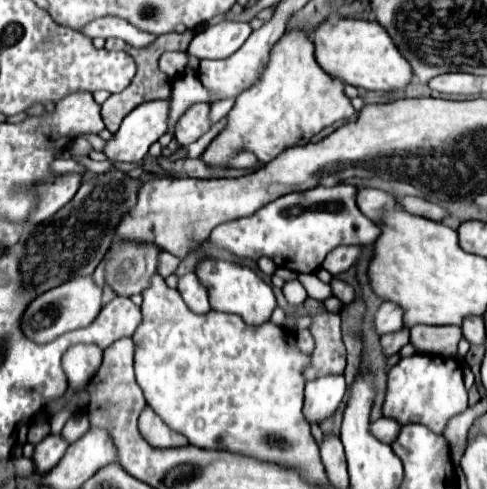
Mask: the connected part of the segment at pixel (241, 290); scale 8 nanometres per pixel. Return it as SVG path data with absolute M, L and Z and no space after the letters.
M202 259L196 265L196 275L200 283L208 289L210 305L214 311L224 313L236 313L250 325L262 325L270 321L270 315L276 307L276 297L270 284L262 281L256 271L252 271L248 265L224 261L224 259Z

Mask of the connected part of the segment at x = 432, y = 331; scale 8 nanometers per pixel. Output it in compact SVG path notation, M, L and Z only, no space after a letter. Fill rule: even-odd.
M416 325L410 329L410 343L416 347L418 353L448 355L458 359L460 337L462 337L462 329L452 325L442 325L442 327Z

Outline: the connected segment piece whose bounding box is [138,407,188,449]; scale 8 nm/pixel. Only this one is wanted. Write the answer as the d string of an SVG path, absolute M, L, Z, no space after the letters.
M146 407L144 413L140 415L140 433L142 437L156 449L168 449L168 447L180 447L188 445L188 439L176 431L172 431L166 423L160 421L160 417Z

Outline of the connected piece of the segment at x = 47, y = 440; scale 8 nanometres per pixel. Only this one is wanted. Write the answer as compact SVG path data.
M60 433L44 437L44 441L40 441L36 445L36 451L34 451L34 457L32 457L36 471L38 473L50 471L64 457L66 449L68 449L68 441Z

